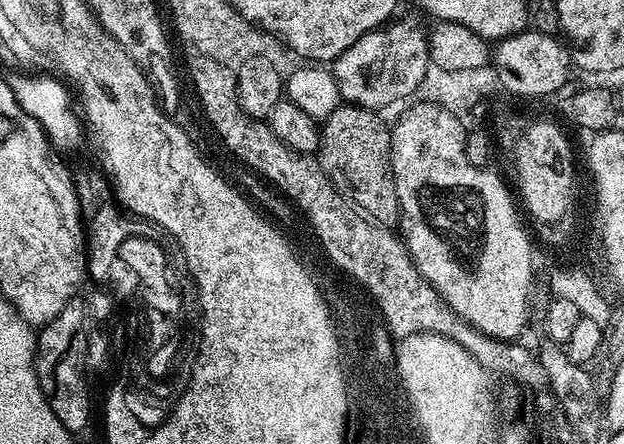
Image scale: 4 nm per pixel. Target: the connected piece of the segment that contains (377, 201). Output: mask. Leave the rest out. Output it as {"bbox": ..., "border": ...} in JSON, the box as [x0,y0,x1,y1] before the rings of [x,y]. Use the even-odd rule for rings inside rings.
{"bbox":[315,102,401,226],"border":[[[342,102],[320,125],[321,141],[315,159],[336,188],[351,190],[360,211],[376,223],[393,226],[398,223],[401,211],[391,162],[393,134],[390,125],[377,116],[380,115],[374,109]]]}

